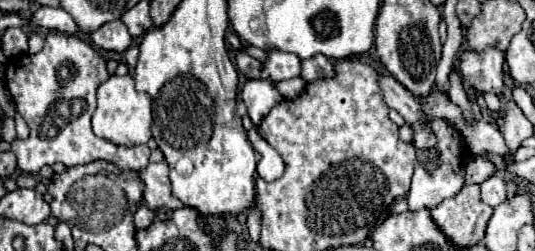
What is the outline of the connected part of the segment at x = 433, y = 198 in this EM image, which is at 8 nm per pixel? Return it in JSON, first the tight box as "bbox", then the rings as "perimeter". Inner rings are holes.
{"bbox":[407,118,467,210],"perimeter":[[[435,118],[431,122],[427,122],[425,126],[431,134],[435,134],[437,142],[435,142],[435,148],[429,150],[421,150],[421,148],[415,148],[415,154],[417,154],[417,162],[415,162],[415,172],[413,172],[413,182],[411,182],[411,190],[407,194],[407,202],[409,202],[409,208],[411,210],[421,210],[421,208],[433,208],[437,206],[441,200],[445,198],[453,198],[463,186],[465,186],[465,164],[467,164],[467,158],[463,156],[465,154],[465,146],[459,142],[459,134],[455,130],[453,124],[449,124],[447,120],[441,120],[441,118]],[[437,156],[439,158],[439,164],[437,168],[433,170],[427,170],[427,162]]]}

